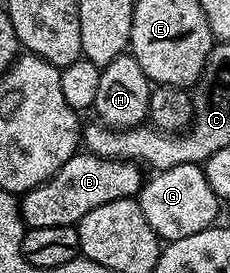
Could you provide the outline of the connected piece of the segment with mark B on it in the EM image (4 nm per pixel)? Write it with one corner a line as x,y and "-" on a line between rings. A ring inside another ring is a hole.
77,153
54,173
42,185
25,191
19,200
20,217
25,228
37,227
47,229
49,225
66,225
79,223
90,209
98,209
98,205
110,205
110,201
130,199
139,196
141,187
146,182
146,175
141,164
131,159
103,159
97,155

